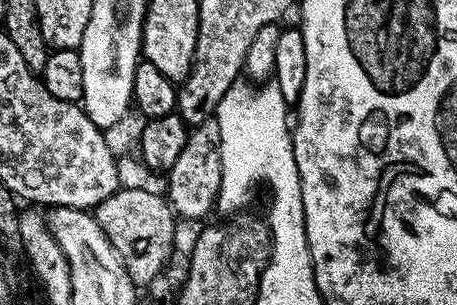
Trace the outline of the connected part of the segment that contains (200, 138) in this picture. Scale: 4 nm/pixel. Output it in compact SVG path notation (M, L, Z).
M213 119L202 121L187 134L185 148L177 155L177 163L165 175L165 196L180 218L195 221L216 208L221 187L221 131Z

